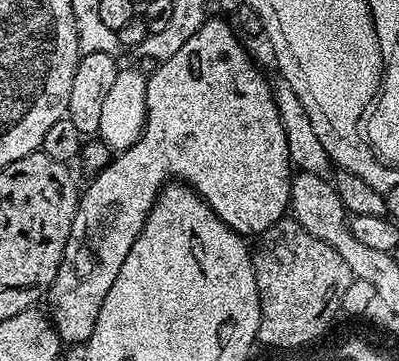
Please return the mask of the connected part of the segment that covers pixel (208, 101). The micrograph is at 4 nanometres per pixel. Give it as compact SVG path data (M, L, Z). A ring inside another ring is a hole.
M208 17L200 29L189 37L188 41L172 57L159 62L154 72L148 75L146 80L146 130L132 145L124 152L115 154L110 164L93 176L94 179L81 192L76 209L76 217L72 221L72 233L68 237L68 245L64 245L64 257L60 261L60 269L54 278L54 284L50 286L48 300L50 299L50 311L48 318L58 330L58 337L66 345L84 345L92 337L92 329L96 329L96 317L100 313L100 305L104 305L104 297L108 297L108 289L112 289L112 281L116 281L116 273L120 273L120 265L124 265L124 257L128 257L128 249L132 249L132 241L140 233L144 225L147 213L158 199L158 192L164 184L173 177L181 181L187 187L200 196L206 204L213 209L216 217L224 221L232 230L243 237L257 237L264 234L276 221L280 221L287 214L290 206L290 183L292 178L292 166L289 157L288 141L285 140L284 127L281 125L280 113L277 111L277 103L274 100L274 88L271 80L266 80L261 69L254 64L252 56L246 52L246 47L241 43L239 32L222 19Z

